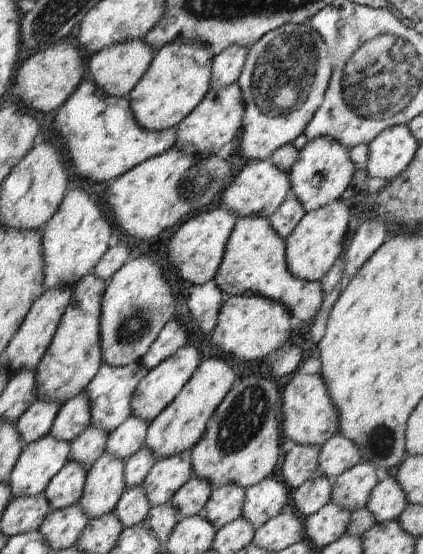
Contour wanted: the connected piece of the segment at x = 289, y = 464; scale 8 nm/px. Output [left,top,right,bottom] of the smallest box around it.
[281,444,321,489]

